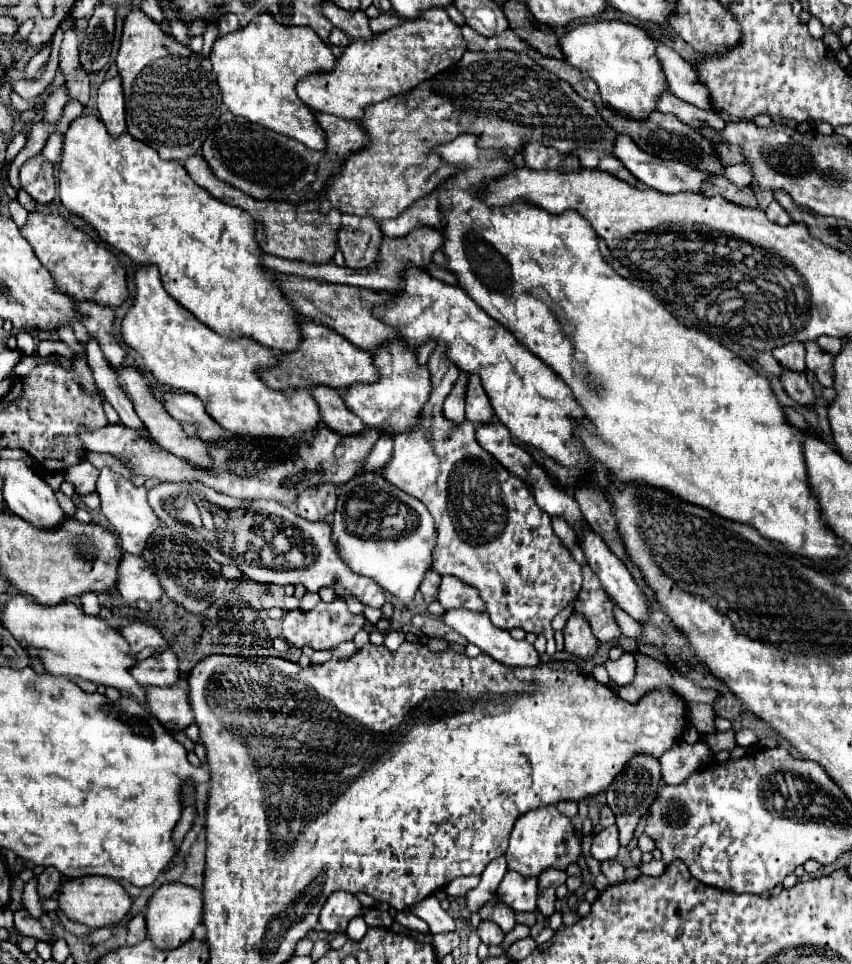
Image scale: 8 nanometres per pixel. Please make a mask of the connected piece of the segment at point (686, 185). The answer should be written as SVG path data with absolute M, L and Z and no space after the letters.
M619 134L617 136L617 142L615 142L615 148L613 148L613 154L625 164L625 168L637 178L641 180L645 186L649 188L655 188L663 194L677 194L677 192L701 192L701 186L703 186L703 180L709 176L707 172L701 172L701 170L695 170L679 160L663 160L663 158L657 158L657 156L651 156L643 150L637 148L637 144L625 136L625 134Z

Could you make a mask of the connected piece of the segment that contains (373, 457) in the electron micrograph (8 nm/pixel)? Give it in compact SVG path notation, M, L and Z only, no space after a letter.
M381 434L377 444L371 448L369 456L365 458L363 466L361 466L361 472L375 472L375 470L381 470L385 464L389 464L389 456L393 452L393 440L389 434Z

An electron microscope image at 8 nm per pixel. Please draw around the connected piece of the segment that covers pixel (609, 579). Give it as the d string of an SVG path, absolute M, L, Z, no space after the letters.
M591 528L583 534L581 548L587 556L591 570L599 576L611 600L625 610L631 618L645 624L649 620L649 606L645 594L635 584L627 566L609 550L609 546Z

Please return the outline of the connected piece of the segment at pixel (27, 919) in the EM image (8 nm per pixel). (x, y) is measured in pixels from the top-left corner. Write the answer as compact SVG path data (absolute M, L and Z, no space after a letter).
M19 910L15 912L15 926L25 934L25 936L31 936L39 942L53 942L53 938L45 932L41 920L35 920L29 916L27 910Z

